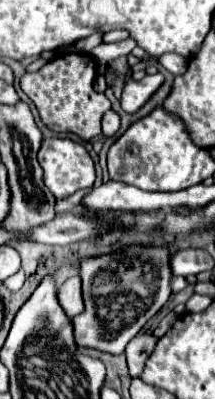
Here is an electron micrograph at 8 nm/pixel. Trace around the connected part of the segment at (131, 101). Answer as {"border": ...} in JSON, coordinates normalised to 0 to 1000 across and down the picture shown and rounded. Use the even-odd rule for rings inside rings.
{"border":[[[674,188],[665,198],[628,203],[619,193],[591,193],[572,208],[572,233],[563,233],[563,268],[591,283],[628,283],[758,208],[758,188]]]}

